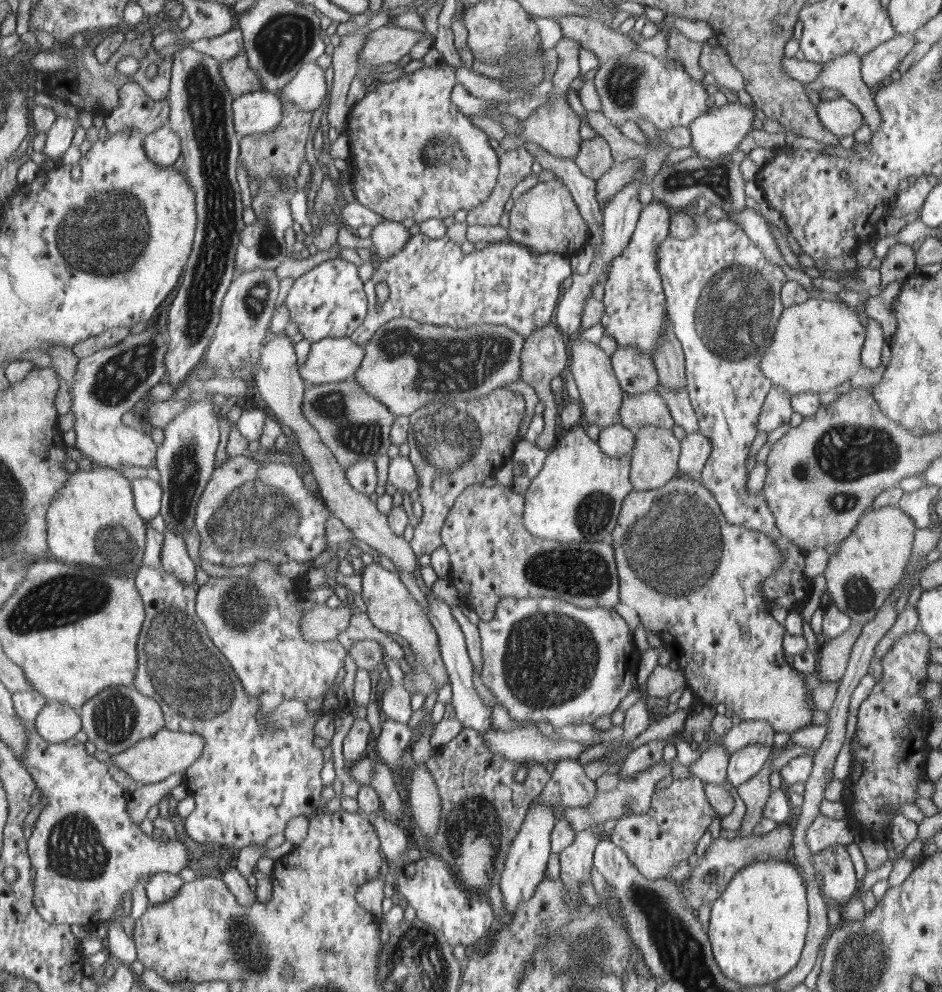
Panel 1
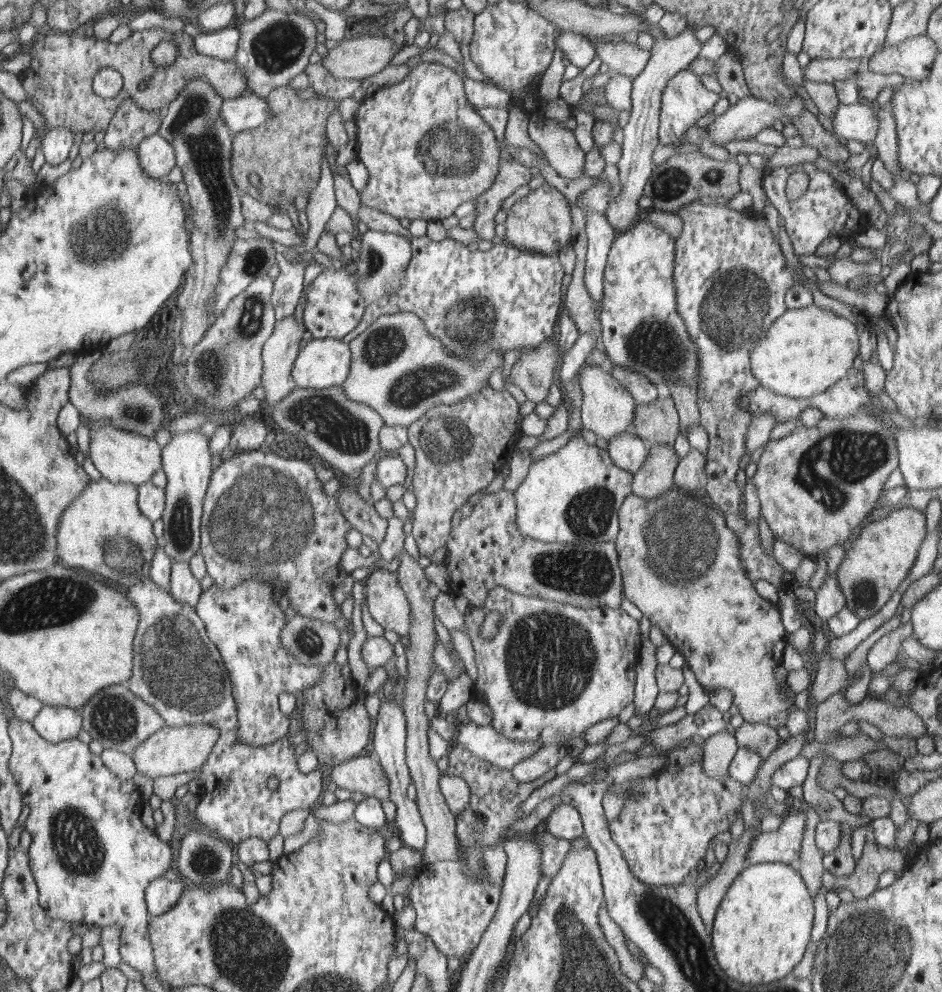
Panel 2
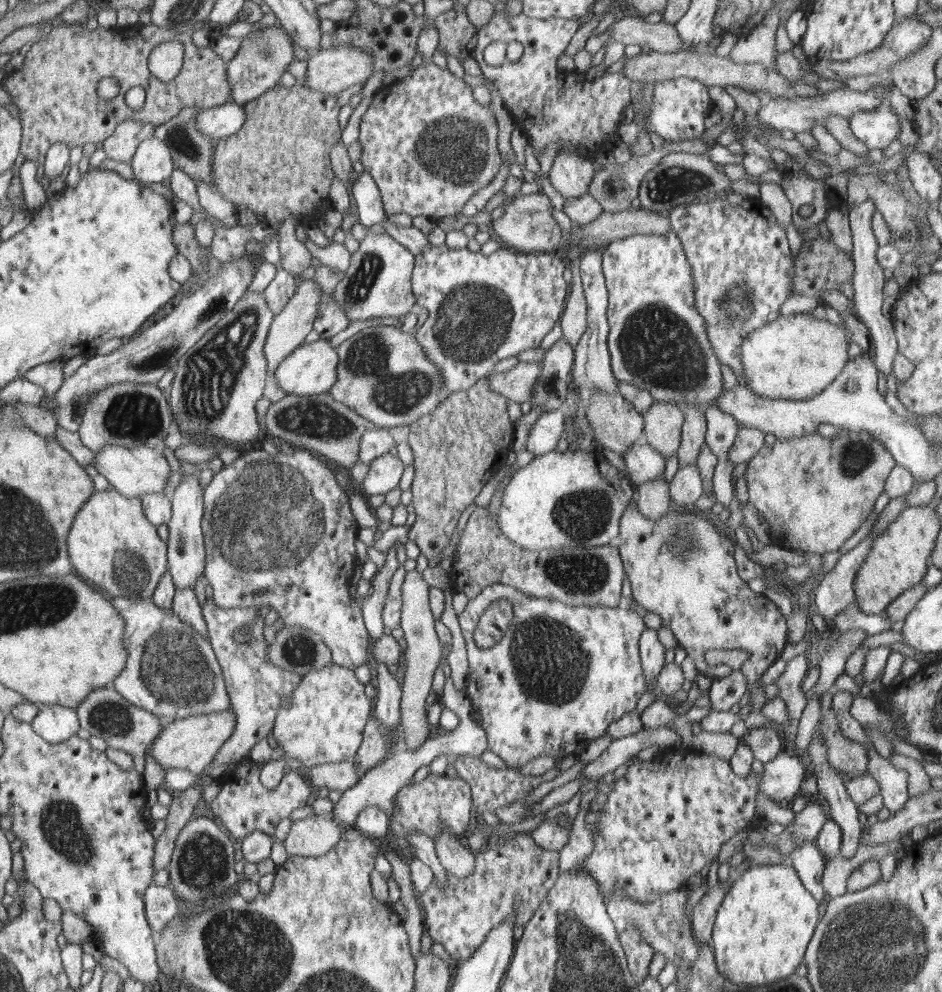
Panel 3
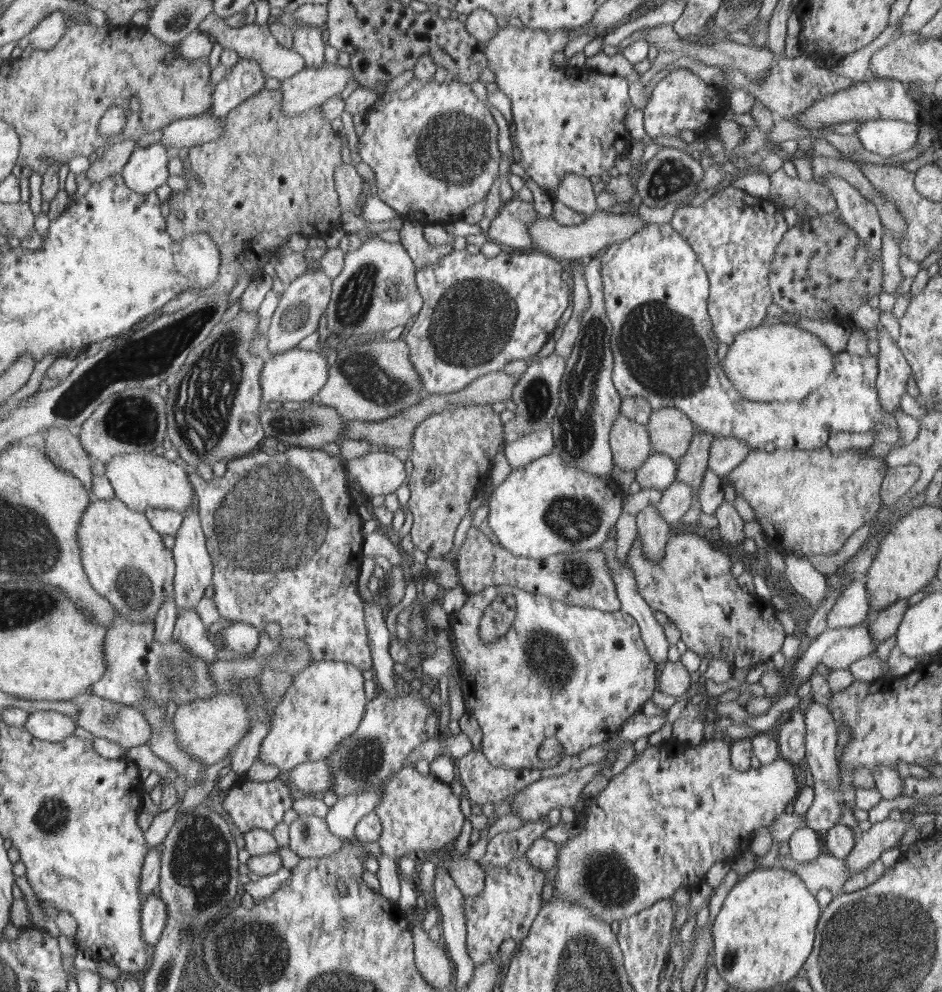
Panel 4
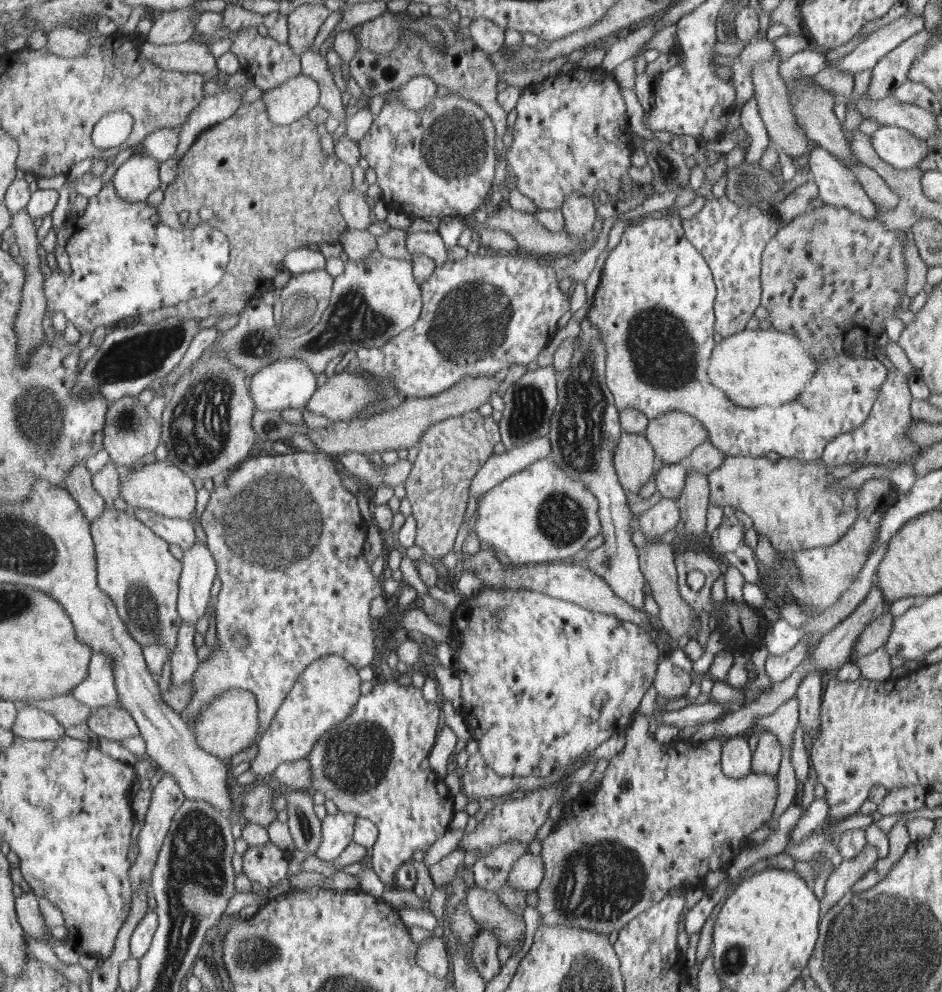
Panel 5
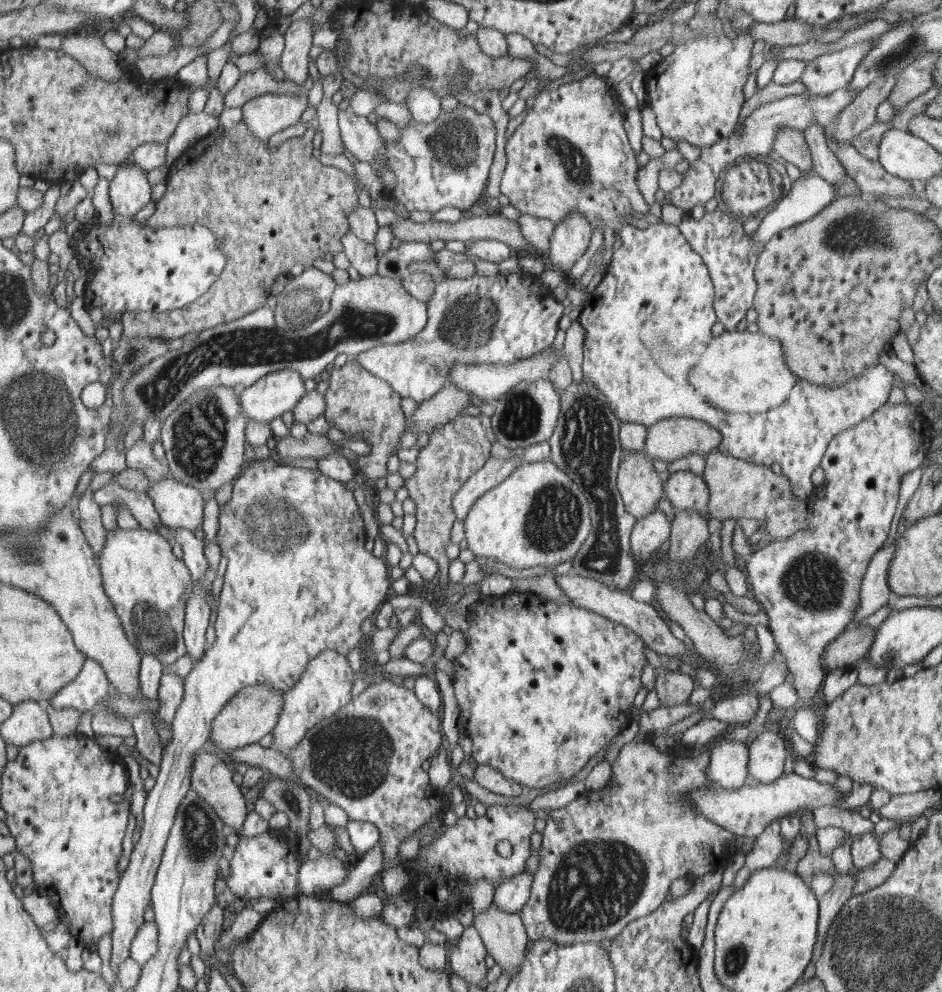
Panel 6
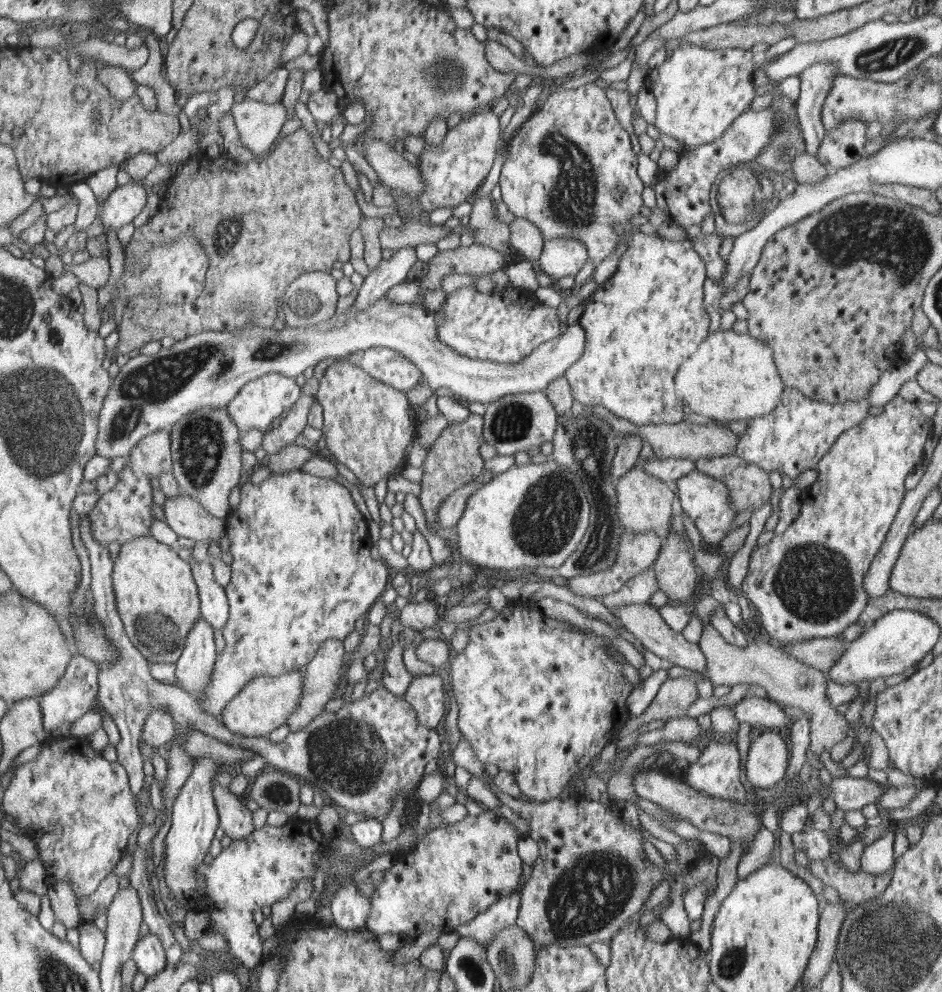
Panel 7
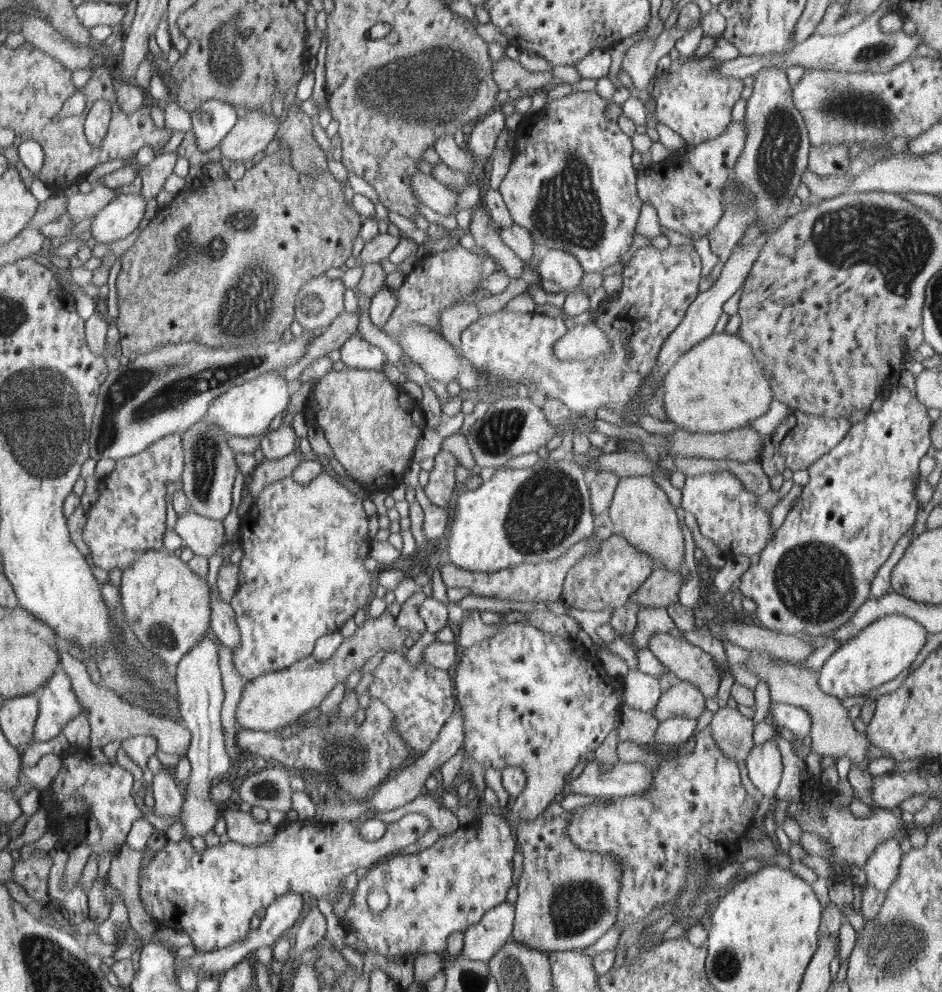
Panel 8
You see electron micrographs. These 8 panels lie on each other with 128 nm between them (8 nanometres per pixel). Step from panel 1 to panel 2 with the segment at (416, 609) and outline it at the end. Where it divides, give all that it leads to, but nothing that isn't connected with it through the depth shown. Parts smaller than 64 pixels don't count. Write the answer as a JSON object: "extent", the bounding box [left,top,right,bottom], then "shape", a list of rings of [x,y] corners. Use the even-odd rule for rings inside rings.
{"extent":[365,568,411,636],"shape":[[[381,568],[370,571],[366,579],[365,600],[374,620],[400,636],[410,635],[411,605],[403,587],[398,583],[398,573]]]}

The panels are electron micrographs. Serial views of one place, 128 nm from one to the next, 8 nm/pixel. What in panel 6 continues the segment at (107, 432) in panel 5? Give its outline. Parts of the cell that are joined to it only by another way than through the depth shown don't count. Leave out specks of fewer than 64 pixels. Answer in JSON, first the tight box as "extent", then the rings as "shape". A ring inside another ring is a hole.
{"extent":[126,439,170,480],"shape":[[[142,439],[136,441],[126,452],[127,468],[141,470],[151,480],[170,476],[169,468],[153,455],[152,445]]]}

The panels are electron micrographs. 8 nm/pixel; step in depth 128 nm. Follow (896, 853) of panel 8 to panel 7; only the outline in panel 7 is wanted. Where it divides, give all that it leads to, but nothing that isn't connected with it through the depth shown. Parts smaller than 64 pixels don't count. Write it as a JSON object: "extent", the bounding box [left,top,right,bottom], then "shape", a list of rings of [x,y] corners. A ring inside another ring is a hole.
{"extent":[860,823,894,874],"shape":[[[887,823],[881,838],[866,846],[860,857],[861,870],[868,874],[892,872],[894,860],[894,825]]]}

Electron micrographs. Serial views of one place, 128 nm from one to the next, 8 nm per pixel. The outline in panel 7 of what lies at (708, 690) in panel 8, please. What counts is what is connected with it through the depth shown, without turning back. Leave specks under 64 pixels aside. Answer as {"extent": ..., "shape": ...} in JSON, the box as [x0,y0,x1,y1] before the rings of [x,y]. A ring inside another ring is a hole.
{"extent":[610,603,708,679],"shape":[[[642,603],[642,604],[627,604],[626,606],[617,606],[617,608],[610,608],[610,611],[616,616],[616,618],[620,619],[620,622],[625,626],[625,629],[632,633],[640,642],[643,646],[645,646],[648,650],[650,650],[650,652],[653,652],[654,654],[656,654],[656,656],[660,656],[660,658],[666,658],[666,660],[669,660],[670,662],[672,662],[672,664],[675,664],[675,666],[680,666],[680,668],[686,668],[686,670],[693,670],[695,672],[699,672],[699,674],[703,674],[706,673],[706,678],[708,679],[707,676],[707,659],[704,656],[704,653],[702,651],[702,649],[699,647],[698,643],[690,643],[689,641],[686,641],[686,639],[684,639],[684,637],[682,636],[681,633],[676,633],[672,628],[670,628],[668,626],[668,624],[664,621],[664,619],[662,619],[662,617],[660,617],[660,613],[658,612],[658,607],[656,606],[652,606],[651,604],[648,603]]]}

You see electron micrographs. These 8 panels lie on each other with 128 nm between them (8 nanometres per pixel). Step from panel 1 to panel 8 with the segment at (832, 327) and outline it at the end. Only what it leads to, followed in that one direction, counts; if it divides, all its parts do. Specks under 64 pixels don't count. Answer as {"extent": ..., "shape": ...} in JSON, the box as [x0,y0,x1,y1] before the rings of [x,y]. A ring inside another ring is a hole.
{"extent":[663,331,774,432],"shape":[[[725,331],[723,333],[712,333],[708,338],[699,342],[696,346],[693,346],[690,350],[686,351],[675,363],[670,371],[665,375],[663,379],[663,388],[666,388],[666,398],[663,400],[663,407],[666,408],[667,418],[669,422],[674,422],[676,429],[683,428],[688,432],[726,432],[740,427],[751,424],[755,419],[762,414],[768,412],[770,402],[774,399],[774,391],[771,388],[771,381],[764,374],[763,366],[756,360],[753,348],[747,341],[744,341],[738,334],[728,334]]]}

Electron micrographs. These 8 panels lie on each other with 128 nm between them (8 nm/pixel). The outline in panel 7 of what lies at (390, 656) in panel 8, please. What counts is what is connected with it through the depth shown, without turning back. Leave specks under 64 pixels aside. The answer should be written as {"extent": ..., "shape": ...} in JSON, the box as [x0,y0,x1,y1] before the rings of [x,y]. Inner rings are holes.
{"extent":[404,673,446,730],"shape":[[[432,673],[413,677],[404,694],[404,700],[419,714],[420,725],[436,730],[446,714],[442,676]]]}

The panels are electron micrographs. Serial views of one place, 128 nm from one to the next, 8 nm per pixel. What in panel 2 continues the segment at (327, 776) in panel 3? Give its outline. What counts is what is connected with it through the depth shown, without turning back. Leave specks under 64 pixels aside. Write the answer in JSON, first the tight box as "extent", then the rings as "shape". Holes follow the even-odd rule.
{"extent":[330,754,390,798],"shape":[[[361,754],[344,763],[331,766],[330,782],[351,794],[360,792],[368,797],[390,798],[389,780],[382,765],[373,756]]]}

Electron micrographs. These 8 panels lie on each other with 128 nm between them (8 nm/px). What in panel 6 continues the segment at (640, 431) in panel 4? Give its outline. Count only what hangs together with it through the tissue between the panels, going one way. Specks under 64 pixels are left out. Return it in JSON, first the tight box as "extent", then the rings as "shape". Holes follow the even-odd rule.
{"extent":[617,449,664,519],"shape":[[[644,449],[622,457],[617,472],[617,489],[626,511],[634,519],[654,513],[658,500],[664,496],[664,483],[652,466],[652,458],[647,456]]]}

